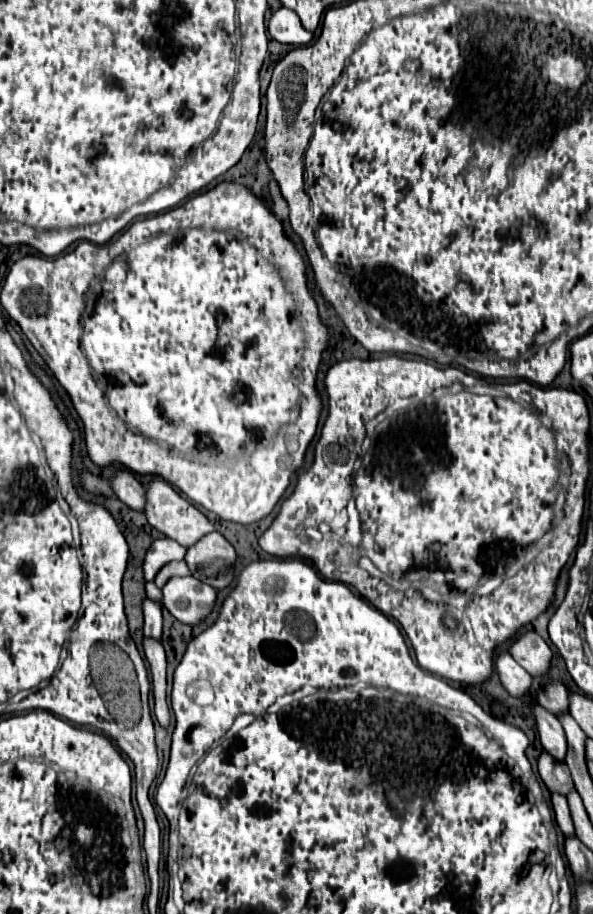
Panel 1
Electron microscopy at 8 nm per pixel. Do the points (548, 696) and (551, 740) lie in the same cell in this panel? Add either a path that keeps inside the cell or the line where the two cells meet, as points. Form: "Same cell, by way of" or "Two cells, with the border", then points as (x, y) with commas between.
Two cells, with the border (536, 702), (540, 704), (540, 706), (546, 708), (547, 711), (550, 711), (552, 712), (552, 714), (557, 715)

